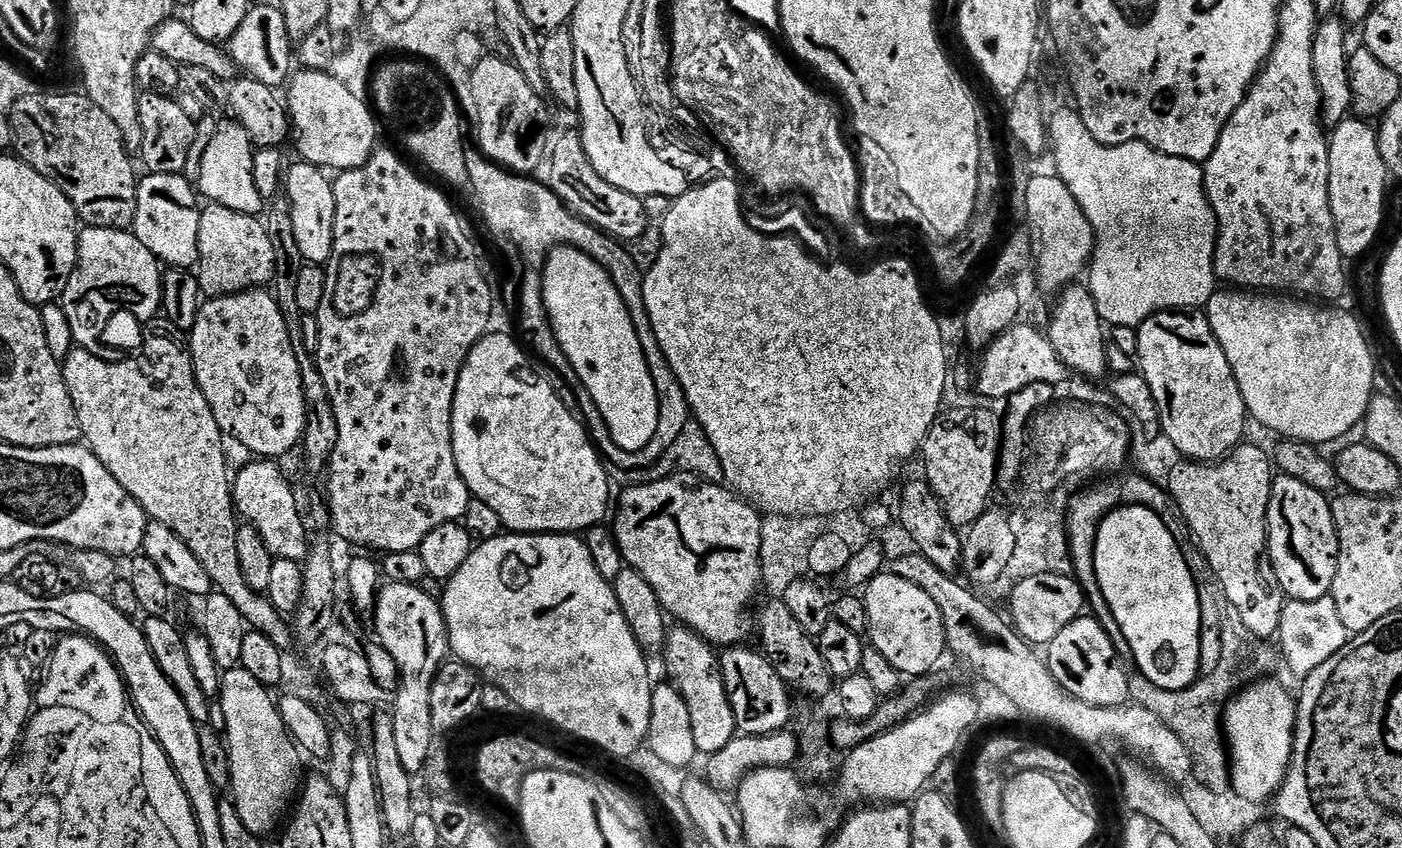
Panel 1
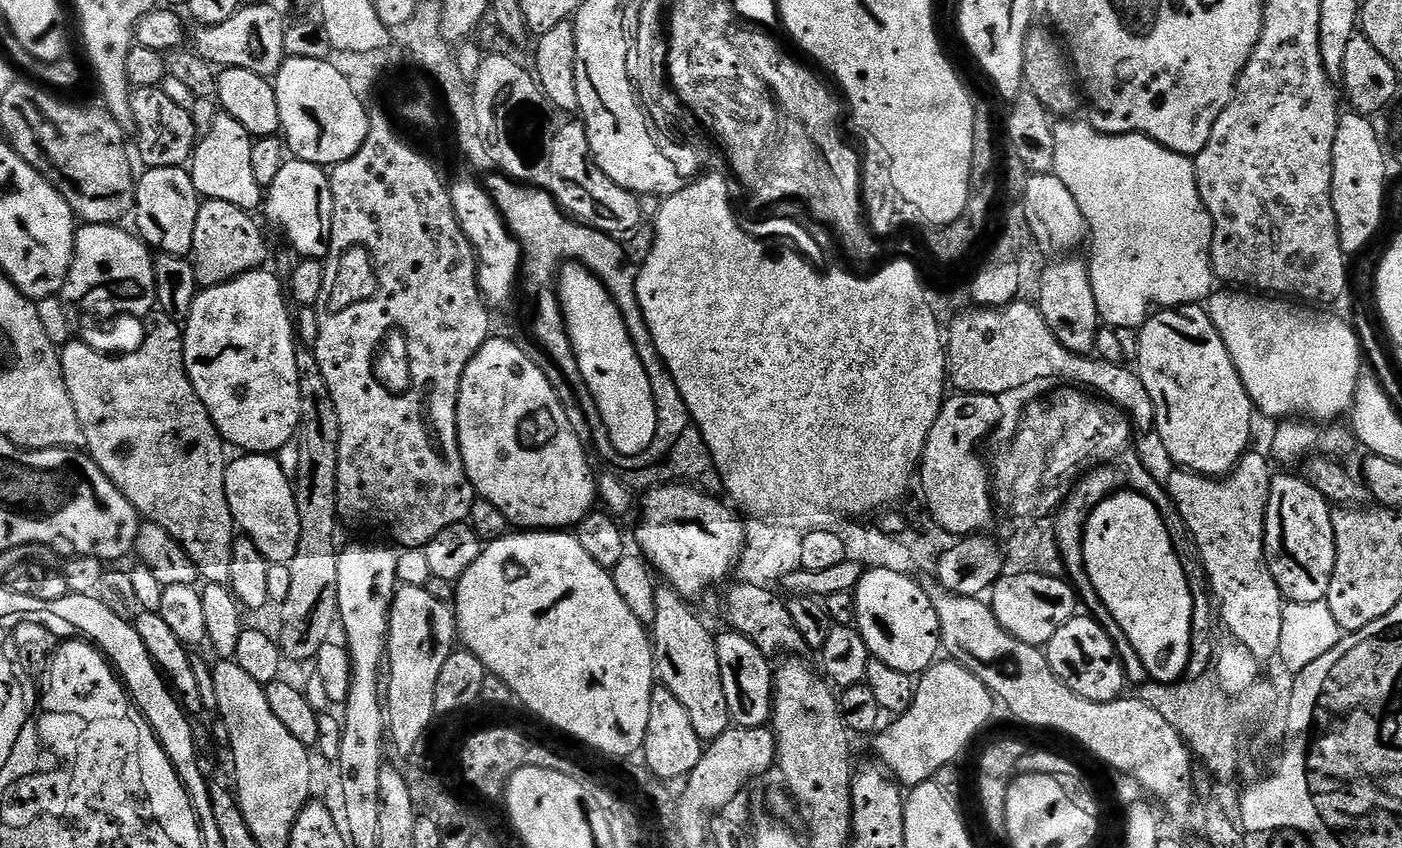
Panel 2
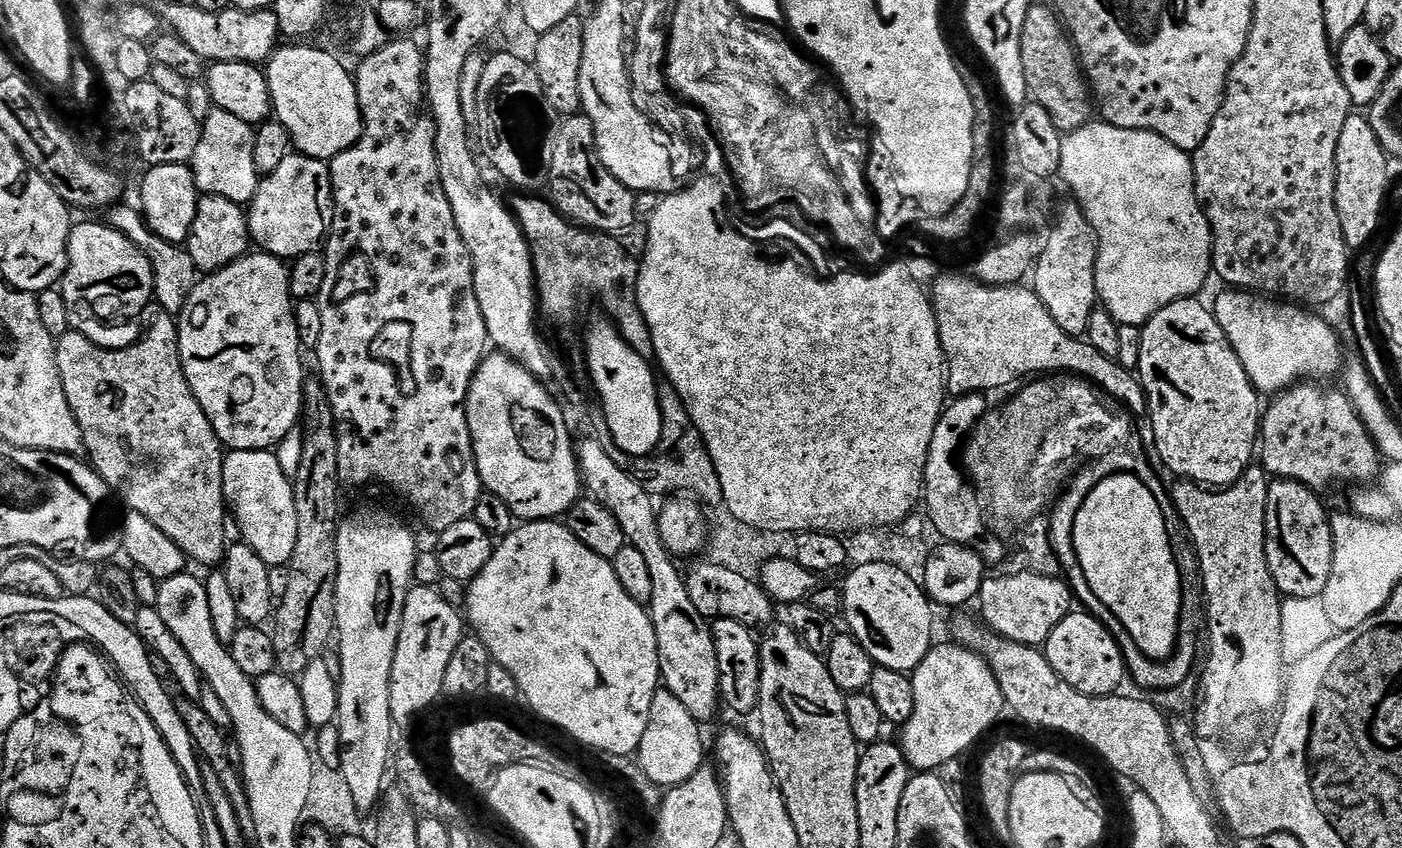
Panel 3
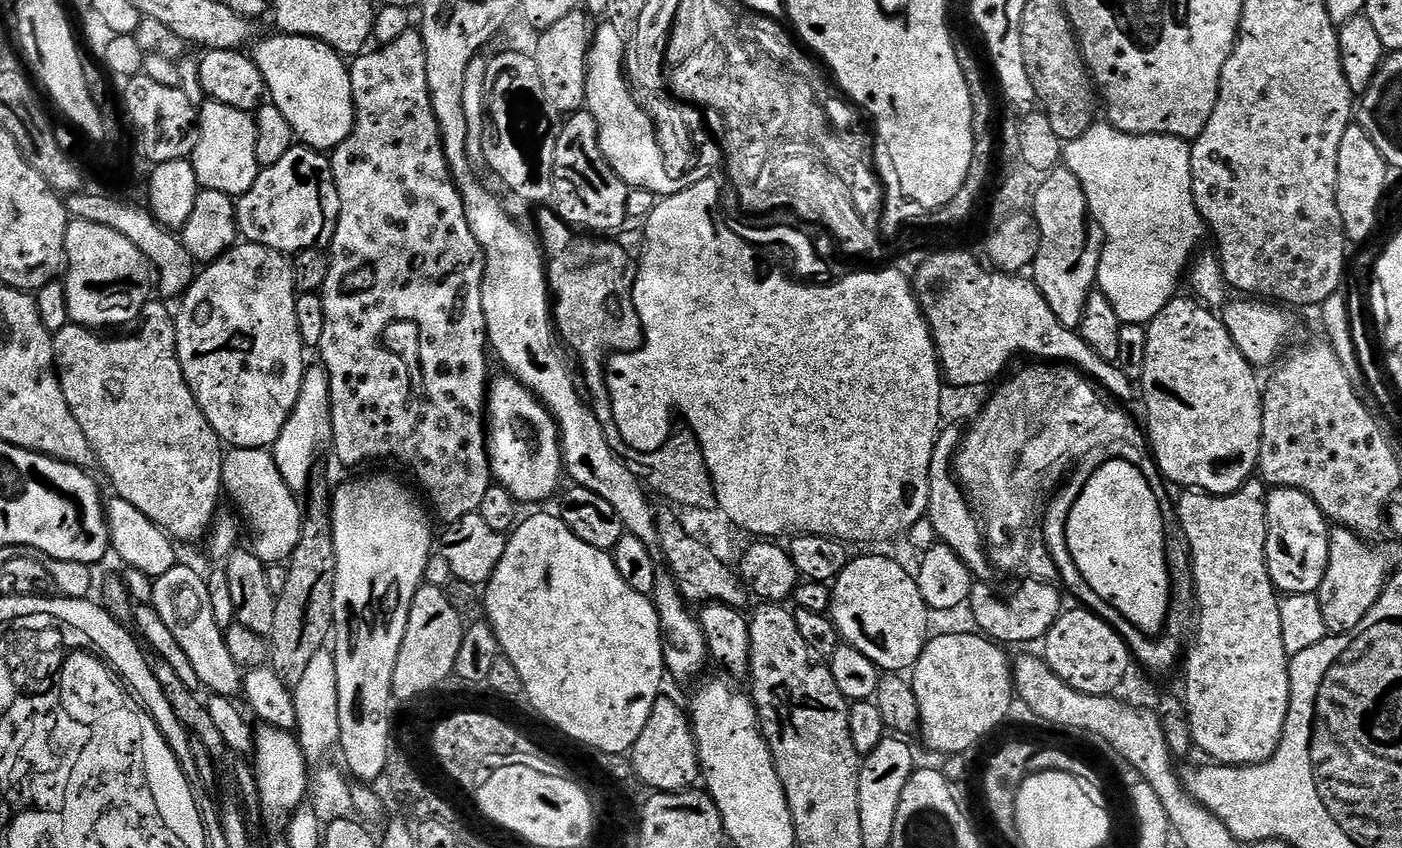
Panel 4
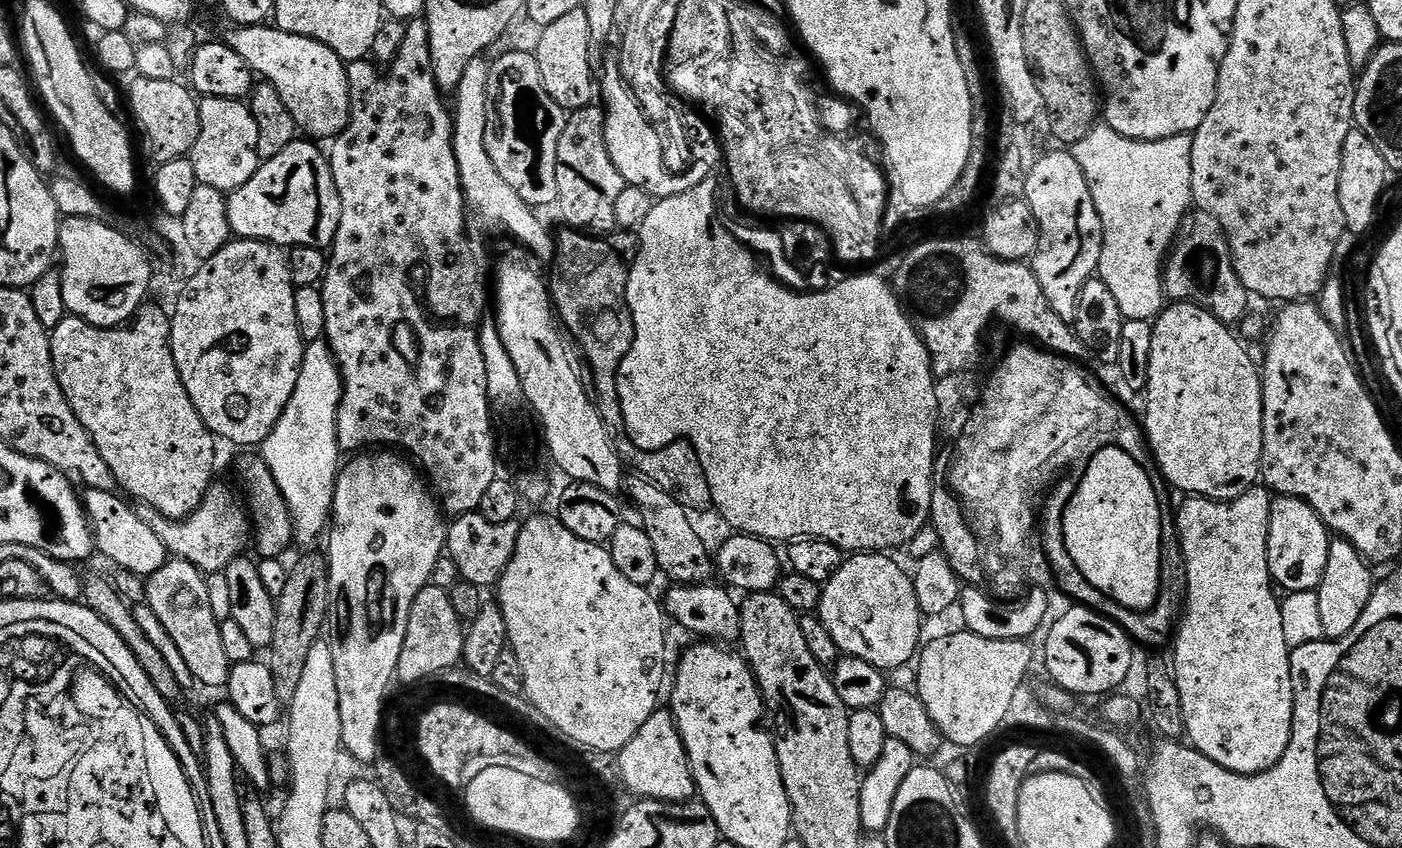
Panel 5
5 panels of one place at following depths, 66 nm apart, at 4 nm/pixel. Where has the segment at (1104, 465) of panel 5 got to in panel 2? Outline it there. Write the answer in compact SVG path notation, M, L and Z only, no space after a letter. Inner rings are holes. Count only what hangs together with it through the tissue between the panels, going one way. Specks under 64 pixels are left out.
M1131 490L1108 496L1085 526L1086 574L1142 658L1145 673L1162 684L1185 679L1192 653L1192 586L1172 540L1173 533L1166 530L1158 504Z

